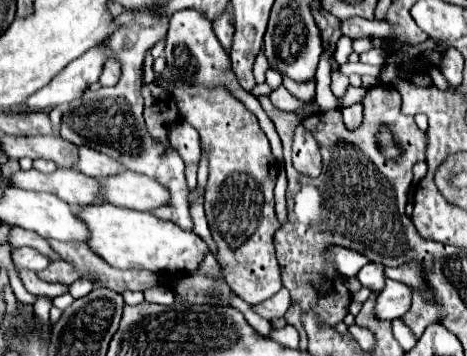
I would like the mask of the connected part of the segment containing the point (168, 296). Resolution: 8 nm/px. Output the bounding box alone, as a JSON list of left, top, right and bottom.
[143,286,175,305]

